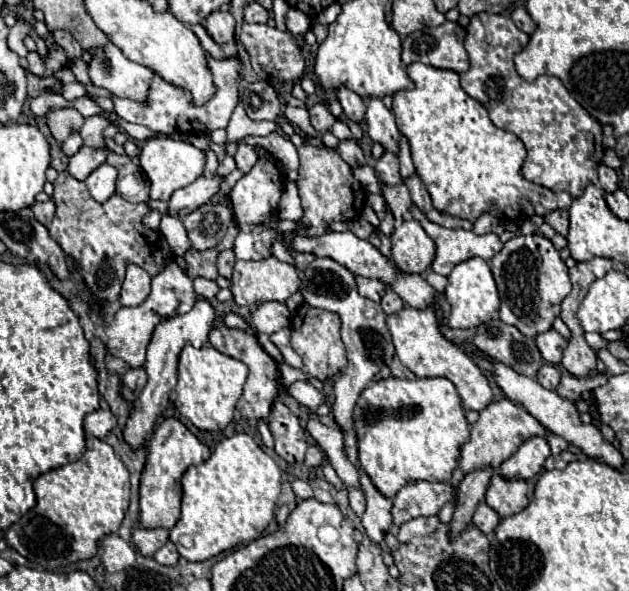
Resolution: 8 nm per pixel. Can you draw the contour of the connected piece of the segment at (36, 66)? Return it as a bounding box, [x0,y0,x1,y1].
[27,53,45,77]

